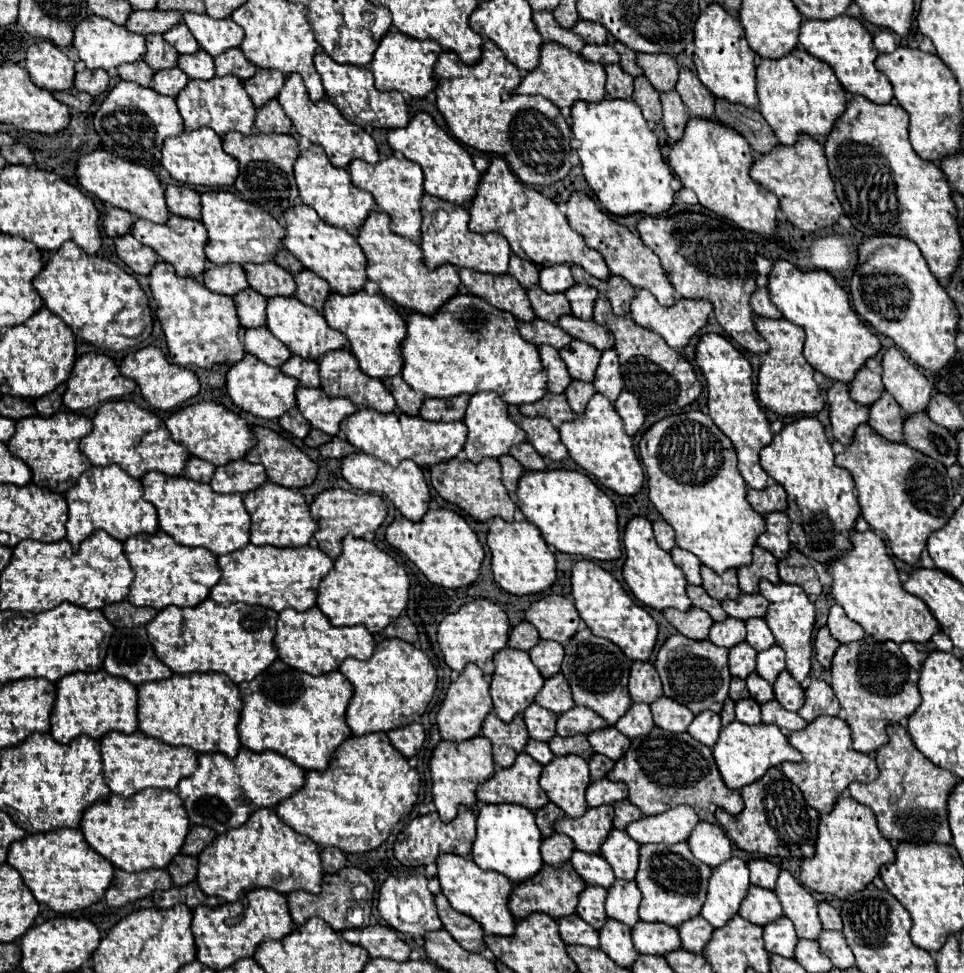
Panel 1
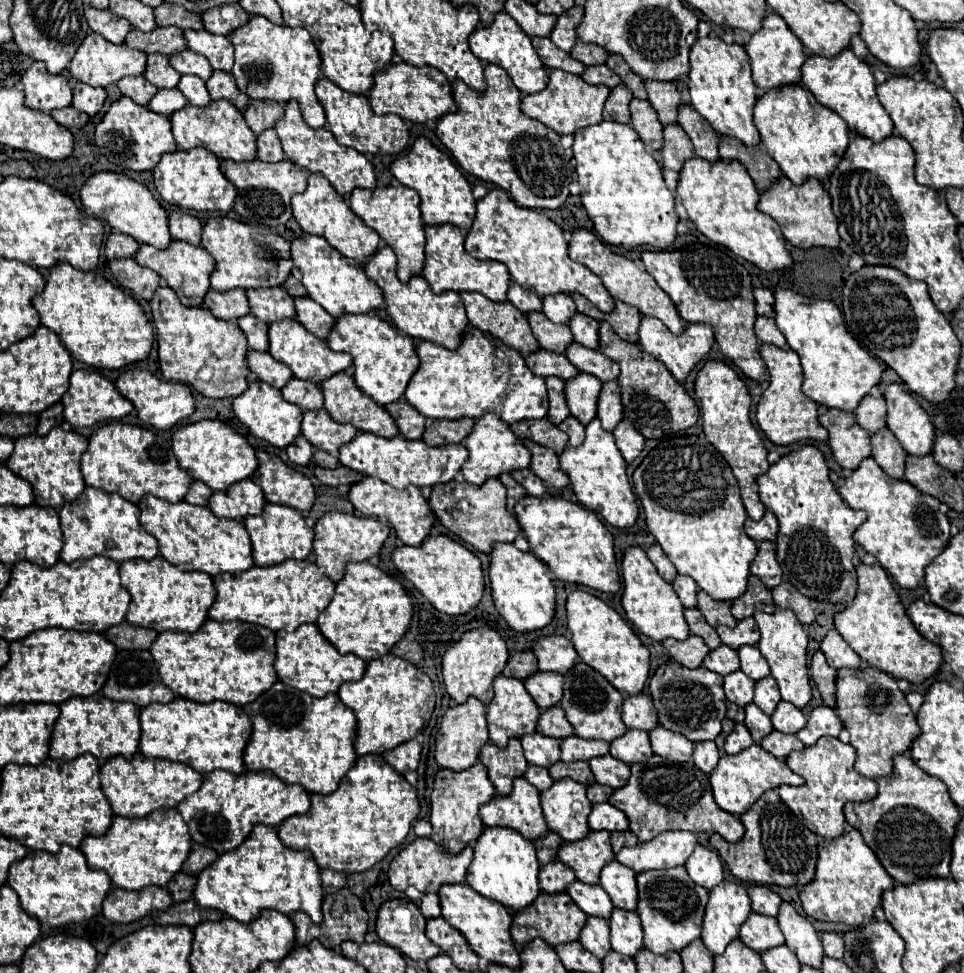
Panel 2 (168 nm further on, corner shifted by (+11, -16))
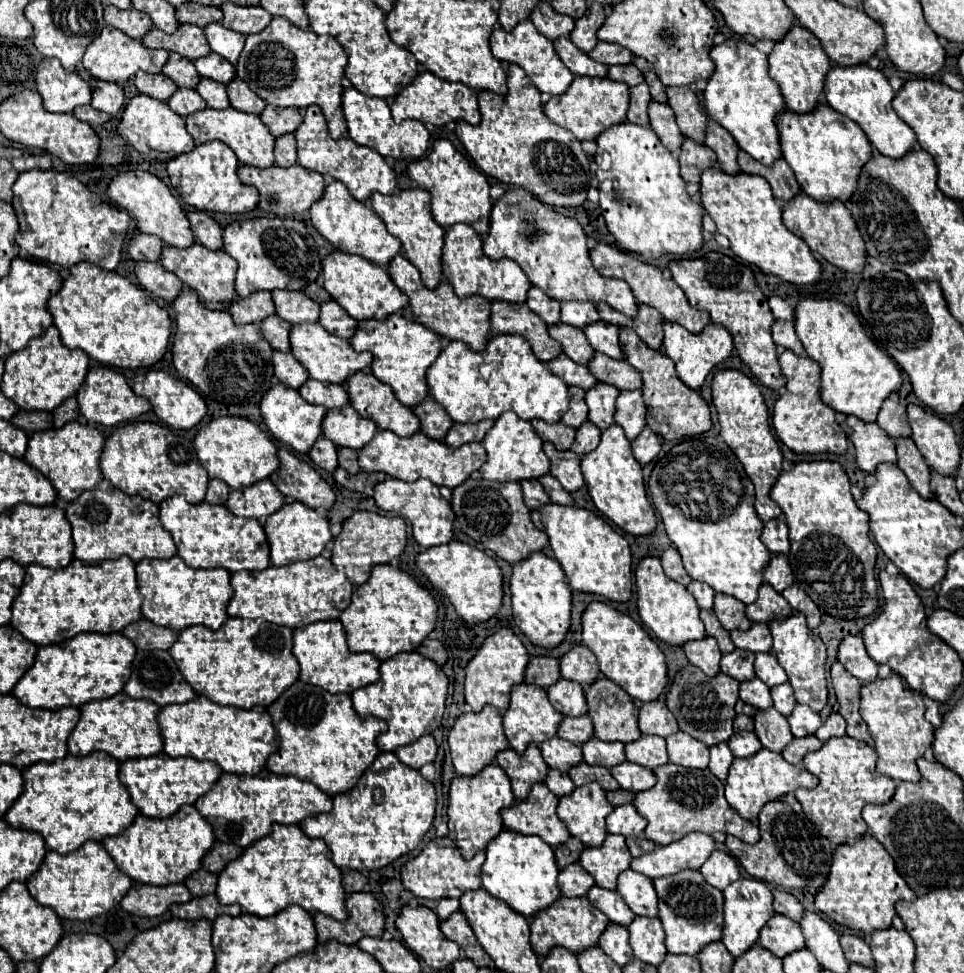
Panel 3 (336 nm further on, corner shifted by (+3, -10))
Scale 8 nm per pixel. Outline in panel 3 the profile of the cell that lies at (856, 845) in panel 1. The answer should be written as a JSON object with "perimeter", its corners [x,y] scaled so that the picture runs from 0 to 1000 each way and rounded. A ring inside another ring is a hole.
{"perimeter":[[[898,857],[884,869],[869,869],[865,876],[863,892],[857,911],[846,919],[846,935],[861,941],[867,950],[873,950],[896,960],[917,956],[925,952],[932,925],[950,925],[950,919],[942,913],[936,900],[929,896],[925,880],[917,874],[909,861]]]}

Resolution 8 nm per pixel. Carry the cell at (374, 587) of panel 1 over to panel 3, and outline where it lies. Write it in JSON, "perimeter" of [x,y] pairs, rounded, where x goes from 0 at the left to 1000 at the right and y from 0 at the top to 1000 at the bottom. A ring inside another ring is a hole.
{"perimeter":[[[388,582],[384,596],[365,610],[365,621],[353,631],[365,670],[384,670],[402,678],[415,670],[432,668],[452,643],[454,621],[450,613],[432,600],[427,592],[409,582]]]}

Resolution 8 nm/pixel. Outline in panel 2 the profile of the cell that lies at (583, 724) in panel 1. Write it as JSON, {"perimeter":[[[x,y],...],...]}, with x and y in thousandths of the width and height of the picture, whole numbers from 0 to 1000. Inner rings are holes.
{"perimeter":[[[587,756],[581,761],[581,781],[593,783],[593,781],[612,781],[616,777],[631,775],[631,763],[627,761],[606,761],[602,756]]]}

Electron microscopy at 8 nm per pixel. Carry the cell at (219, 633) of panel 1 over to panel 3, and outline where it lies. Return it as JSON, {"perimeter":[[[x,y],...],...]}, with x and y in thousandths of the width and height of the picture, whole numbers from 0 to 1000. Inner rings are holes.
{"perimeter":[[[239,635],[224,650],[212,643],[197,643],[187,650],[183,662],[176,666],[176,672],[203,713],[210,713],[220,721],[245,728],[261,728],[266,724],[280,726],[299,705],[303,705],[303,701],[309,699],[311,693],[311,684],[303,672],[303,647],[297,643],[278,641],[276,637]]]}

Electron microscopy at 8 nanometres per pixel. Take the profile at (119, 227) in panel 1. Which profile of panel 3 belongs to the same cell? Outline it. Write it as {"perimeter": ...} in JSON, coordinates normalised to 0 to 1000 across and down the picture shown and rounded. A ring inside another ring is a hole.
{"perimeter":[[[143,238],[137,247],[135,253],[131,255],[133,263],[141,269],[145,267],[154,267],[154,269],[164,269],[166,267],[166,259],[170,255],[170,249],[164,243],[156,243],[156,240],[147,240]]]}

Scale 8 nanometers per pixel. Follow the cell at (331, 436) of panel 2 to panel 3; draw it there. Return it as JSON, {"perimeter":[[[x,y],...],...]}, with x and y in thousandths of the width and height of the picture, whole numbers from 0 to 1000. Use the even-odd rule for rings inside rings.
{"perimeter":[[[363,415],[342,421],[336,432],[336,448],[349,458],[373,462],[388,450],[390,444],[392,438],[386,432],[376,430]]]}

